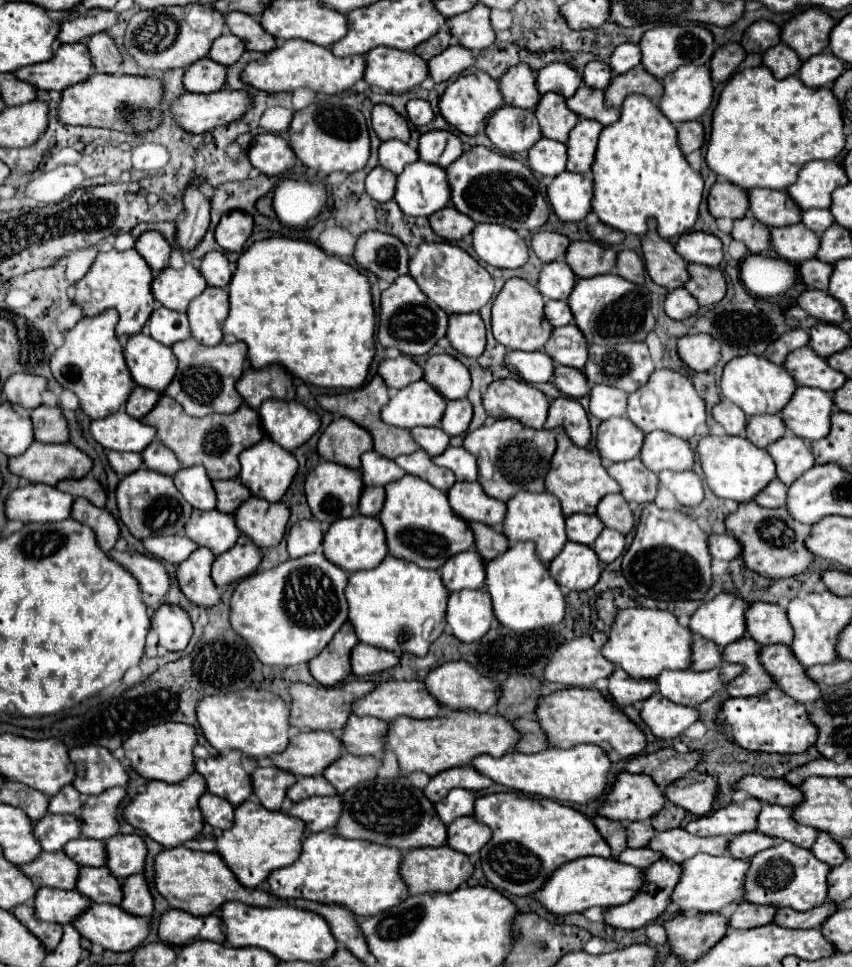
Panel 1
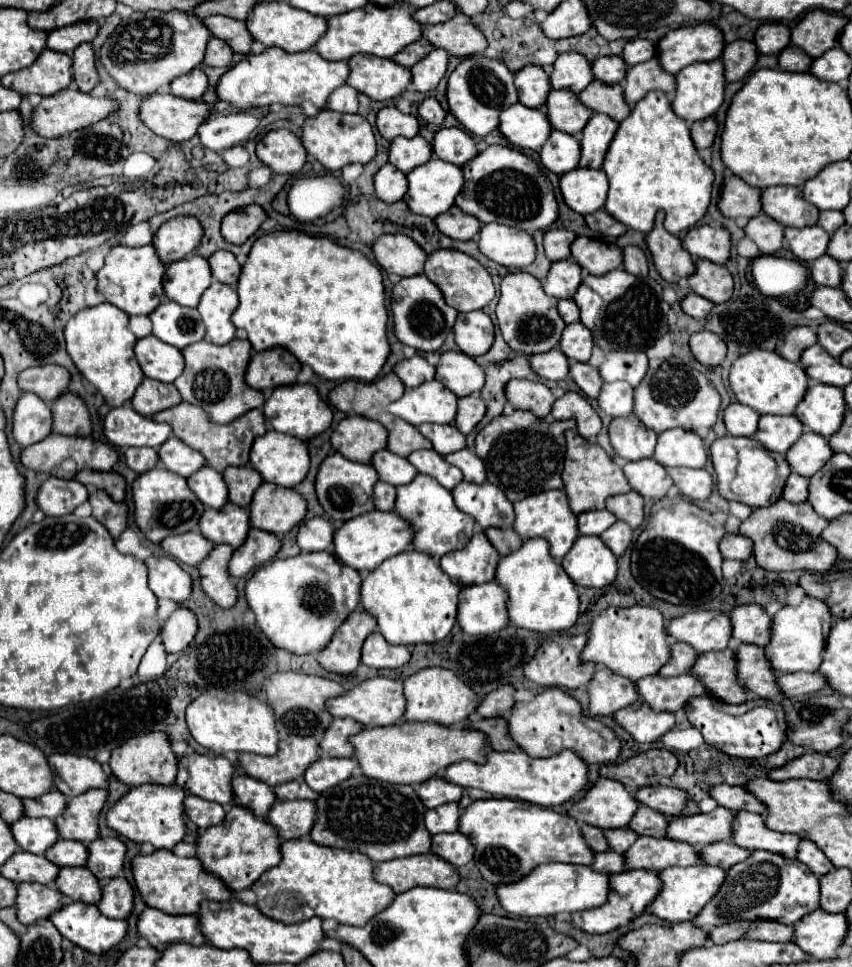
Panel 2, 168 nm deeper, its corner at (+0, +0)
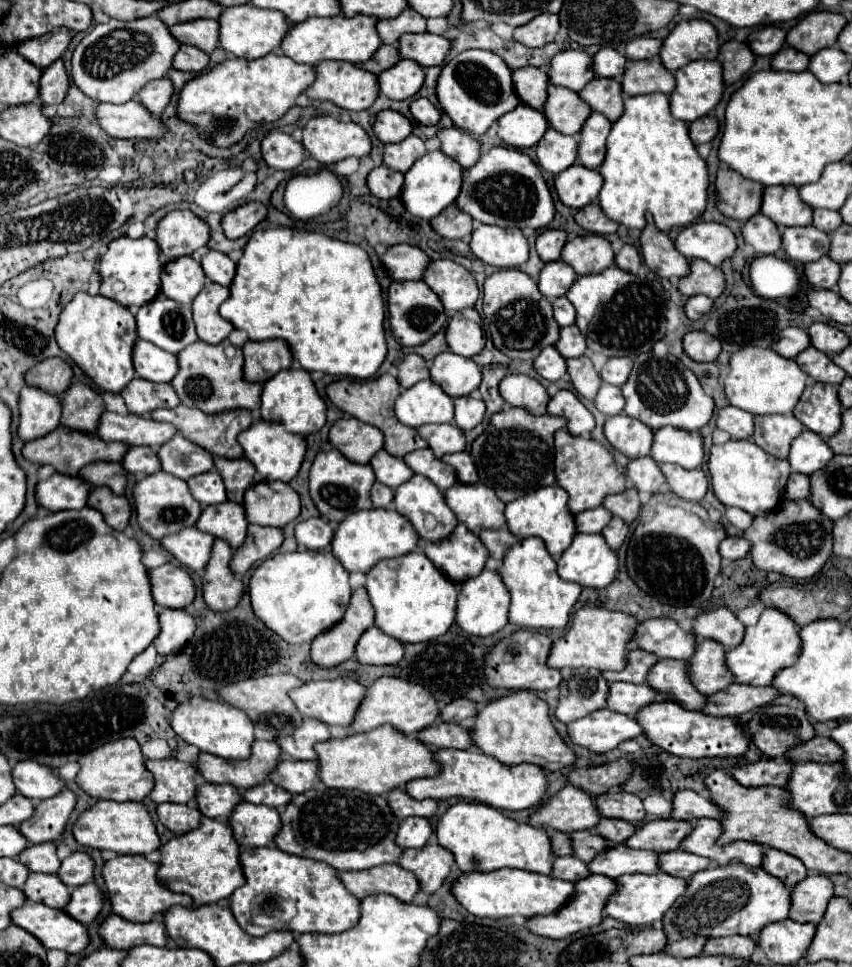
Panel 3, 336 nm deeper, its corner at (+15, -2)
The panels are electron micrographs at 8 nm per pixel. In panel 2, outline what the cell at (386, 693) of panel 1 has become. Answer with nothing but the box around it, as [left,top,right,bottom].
[326,676,404,728]

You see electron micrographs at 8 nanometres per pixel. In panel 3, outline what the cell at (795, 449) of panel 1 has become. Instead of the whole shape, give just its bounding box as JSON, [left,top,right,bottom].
[787,430,833,476]

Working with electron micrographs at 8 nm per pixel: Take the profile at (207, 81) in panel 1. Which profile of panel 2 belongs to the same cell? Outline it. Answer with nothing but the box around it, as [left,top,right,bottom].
[170,68,208,100]

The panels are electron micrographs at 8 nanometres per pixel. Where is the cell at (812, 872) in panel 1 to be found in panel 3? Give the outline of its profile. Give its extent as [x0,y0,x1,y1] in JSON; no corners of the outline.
[663,860,789,940]

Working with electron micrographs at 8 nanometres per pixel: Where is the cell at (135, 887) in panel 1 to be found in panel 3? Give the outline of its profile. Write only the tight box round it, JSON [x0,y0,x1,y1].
[65,882,105,926]

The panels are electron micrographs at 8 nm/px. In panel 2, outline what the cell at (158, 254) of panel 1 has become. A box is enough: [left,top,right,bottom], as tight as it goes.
[152,216,204,264]

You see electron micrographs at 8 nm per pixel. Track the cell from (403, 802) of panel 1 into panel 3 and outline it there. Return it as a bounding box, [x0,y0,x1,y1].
[275,786,403,872]

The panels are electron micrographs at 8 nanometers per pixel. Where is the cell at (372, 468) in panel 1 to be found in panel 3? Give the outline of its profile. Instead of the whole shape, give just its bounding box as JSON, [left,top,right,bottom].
[369,450,413,488]

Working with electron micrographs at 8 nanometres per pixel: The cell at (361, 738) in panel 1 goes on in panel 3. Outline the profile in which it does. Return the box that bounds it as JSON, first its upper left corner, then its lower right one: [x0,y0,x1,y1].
[277,718,331,760]

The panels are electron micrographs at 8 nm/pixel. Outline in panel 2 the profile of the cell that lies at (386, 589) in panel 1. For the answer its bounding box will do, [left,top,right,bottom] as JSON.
[362,550,460,644]

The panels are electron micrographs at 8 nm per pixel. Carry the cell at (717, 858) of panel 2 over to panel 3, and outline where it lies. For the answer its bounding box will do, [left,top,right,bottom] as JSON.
[659,850,713,880]

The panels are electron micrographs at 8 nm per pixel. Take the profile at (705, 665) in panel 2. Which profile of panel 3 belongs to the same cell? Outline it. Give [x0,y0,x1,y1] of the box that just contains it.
[647,660,705,710]

